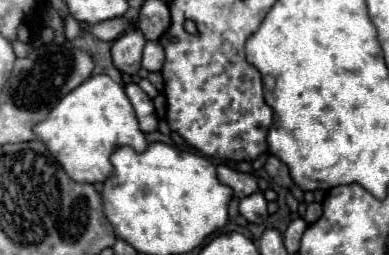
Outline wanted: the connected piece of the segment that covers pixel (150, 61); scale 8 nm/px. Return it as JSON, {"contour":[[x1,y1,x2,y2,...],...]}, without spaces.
{"contour":[[147,42,145,44,145,50,143,50,141,66,145,70,149,70,149,72,159,72,161,66,163,66,163,60,165,60,163,46,159,42]]}

